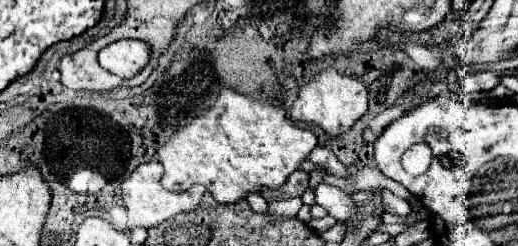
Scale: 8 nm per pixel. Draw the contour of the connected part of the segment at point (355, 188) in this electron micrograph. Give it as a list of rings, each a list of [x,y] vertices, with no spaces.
[[[366,166],[366,168],[358,170],[358,172],[354,172],[354,174],[350,176],[350,180],[340,180],[340,178],[328,174],[324,182],[342,188],[342,190],[348,192],[348,194],[360,192],[360,190],[372,190],[372,188],[374,188],[374,190],[376,190],[376,188],[386,188],[386,190],[390,190],[390,192],[392,192],[394,196],[398,196],[398,198],[404,198],[404,200],[410,200],[410,198],[412,198],[412,194],[410,194],[404,186],[400,186],[398,182],[394,182],[394,180],[390,180],[388,176],[380,174],[380,170],[376,170],[374,166]]]

